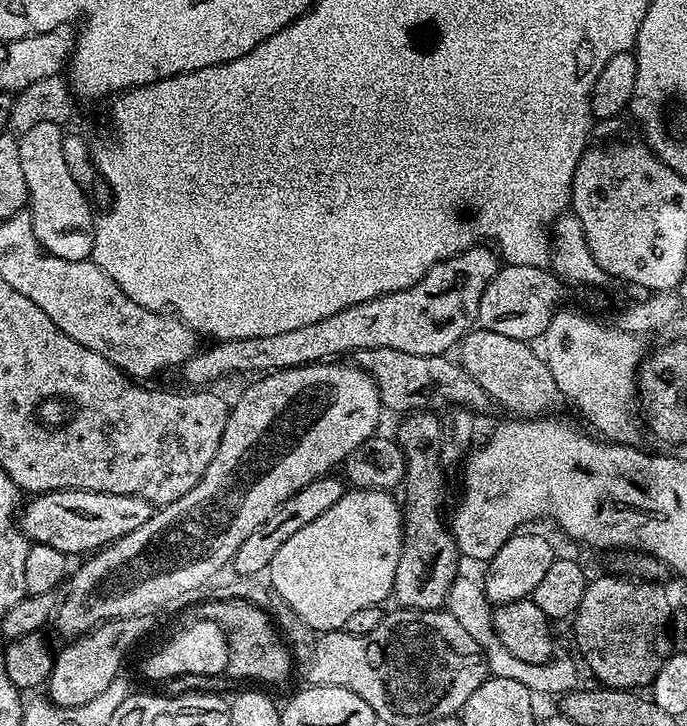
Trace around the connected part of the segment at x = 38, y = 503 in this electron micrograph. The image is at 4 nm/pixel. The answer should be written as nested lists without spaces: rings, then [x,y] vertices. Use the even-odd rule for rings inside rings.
[[[80,489],[39,493],[29,500],[32,501],[23,505],[18,518],[20,530],[29,541],[53,546],[69,556],[107,547],[114,540],[133,533],[149,520],[154,511],[150,504],[136,495],[112,495]]]

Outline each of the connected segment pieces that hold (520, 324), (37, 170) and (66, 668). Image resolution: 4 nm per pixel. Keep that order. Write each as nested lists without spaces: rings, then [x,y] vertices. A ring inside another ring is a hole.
[[[504,264],[486,290],[482,290],[474,313],[475,323],[494,334],[506,334],[506,338],[539,341],[552,316],[561,307],[560,286],[561,281],[551,271],[534,266]]]
[[[33,121],[18,138],[18,156],[21,159],[22,174],[25,175],[28,192],[28,211],[31,214],[31,225],[34,235],[45,252],[66,261],[82,261],[91,257],[93,234],[95,232],[94,212],[90,210],[90,200],[87,194],[79,188],[71,177],[63,157],[62,142],[64,130],[57,121]]]
[[[130,616],[126,620],[109,620],[87,632],[85,636],[77,636],[59,653],[55,653],[52,672],[46,683],[46,696],[60,708],[73,708],[90,702],[90,698],[98,698],[110,682],[121,675],[120,663],[124,655],[135,646],[147,630],[147,619],[144,616]]]

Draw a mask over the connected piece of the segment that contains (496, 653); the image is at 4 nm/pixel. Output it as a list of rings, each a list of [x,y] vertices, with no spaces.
[[[457,575],[455,580],[452,581],[448,593],[446,610],[452,617],[458,619],[458,622],[465,627],[466,632],[472,638],[481,641],[484,663],[491,675],[498,678],[514,678],[514,682],[522,682],[522,686],[526,686],[534,694],[540,694],[540,692],[563,694],[565,692],[574,692],[581,687],[582,680],[576,677],[576,668],[570,661],[557,661],[558,659],[552,658],[543,664],[523,664],[521,660],[514,658],[514,654],[510,654],[500,645],[495,632],[492,631],[492,606],[484,593],[483,585],[479,581]]]

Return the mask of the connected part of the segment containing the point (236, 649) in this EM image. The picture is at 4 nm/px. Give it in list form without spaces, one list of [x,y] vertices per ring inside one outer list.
[[[208,600],[205,604],[192,604],[180,612],[181,625],[193,624],[199,620],[213,620],[222,626],[228,635],[227,675],[236,680],[257,680],[257,685],[280,684],[292,672],[292,656],[284,645],[278,629],[272,620],[256,604],[244,600]]]

